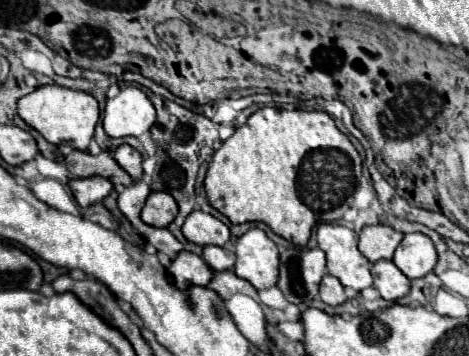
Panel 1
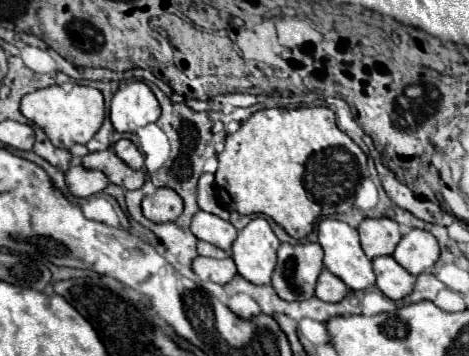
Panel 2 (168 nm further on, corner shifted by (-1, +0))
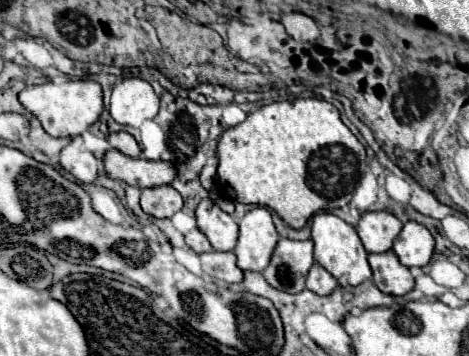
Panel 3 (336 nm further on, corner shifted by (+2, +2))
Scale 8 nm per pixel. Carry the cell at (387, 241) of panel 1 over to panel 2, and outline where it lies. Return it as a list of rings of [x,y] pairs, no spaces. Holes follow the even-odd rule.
[[[365,218],[357,230],[361,236],[361,248],[371,260],[393,254],[403,236],[399,224],[391,218]]]

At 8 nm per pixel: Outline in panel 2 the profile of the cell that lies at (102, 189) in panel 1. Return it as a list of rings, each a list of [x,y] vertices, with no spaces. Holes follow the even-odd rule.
[[[75,160],[65,172],[65,182],[69,186],[69,192],[79,198],[103,192],[105,186],[109,184],[107,176],[101,170],[89,170],[81,162],[75,162]]]

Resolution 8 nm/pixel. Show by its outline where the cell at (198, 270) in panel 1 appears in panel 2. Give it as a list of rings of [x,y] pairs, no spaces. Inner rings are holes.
[[[197,256],[193,262],[193,270],[199,276],[199,280],[207,282],[217,282],[217,284],[227,284],[229,280],[233,280],[237,276],[237,268],[233,258],[223,258],[223,260],[215,260],[215,258],[205,258],[205,256]]]

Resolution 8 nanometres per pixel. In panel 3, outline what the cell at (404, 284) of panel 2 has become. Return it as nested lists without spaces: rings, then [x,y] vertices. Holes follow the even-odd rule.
[[[392,250],[382,254],[370,254],[368,262],[374,272],[374,284],[384,294],[404,296],[414,288],[414,278],[410,270],[398,262],[398,256]]]

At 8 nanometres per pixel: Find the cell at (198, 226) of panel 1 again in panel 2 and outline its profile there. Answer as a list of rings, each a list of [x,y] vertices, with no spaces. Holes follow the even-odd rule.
[[[199,210],[193,216],[193,222],[189,228],[199,240],[205,240],[221,250],[229,250],[233,240],[237,238],[237,230],[231,222],[215,216],[215,214],[203,212],[203,210]]]

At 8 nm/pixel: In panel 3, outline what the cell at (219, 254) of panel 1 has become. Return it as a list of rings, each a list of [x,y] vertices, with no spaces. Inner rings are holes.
[[[194,228],[194,230],[190,230],[190,232],[186,234],[186,244],[188,244],[194,252],[198,252],[198,254],[202,254],[202,252],[212,252],[212,250],[214,250],[212,244],[208,242],[208,238],[206,238],[198,228]]]

